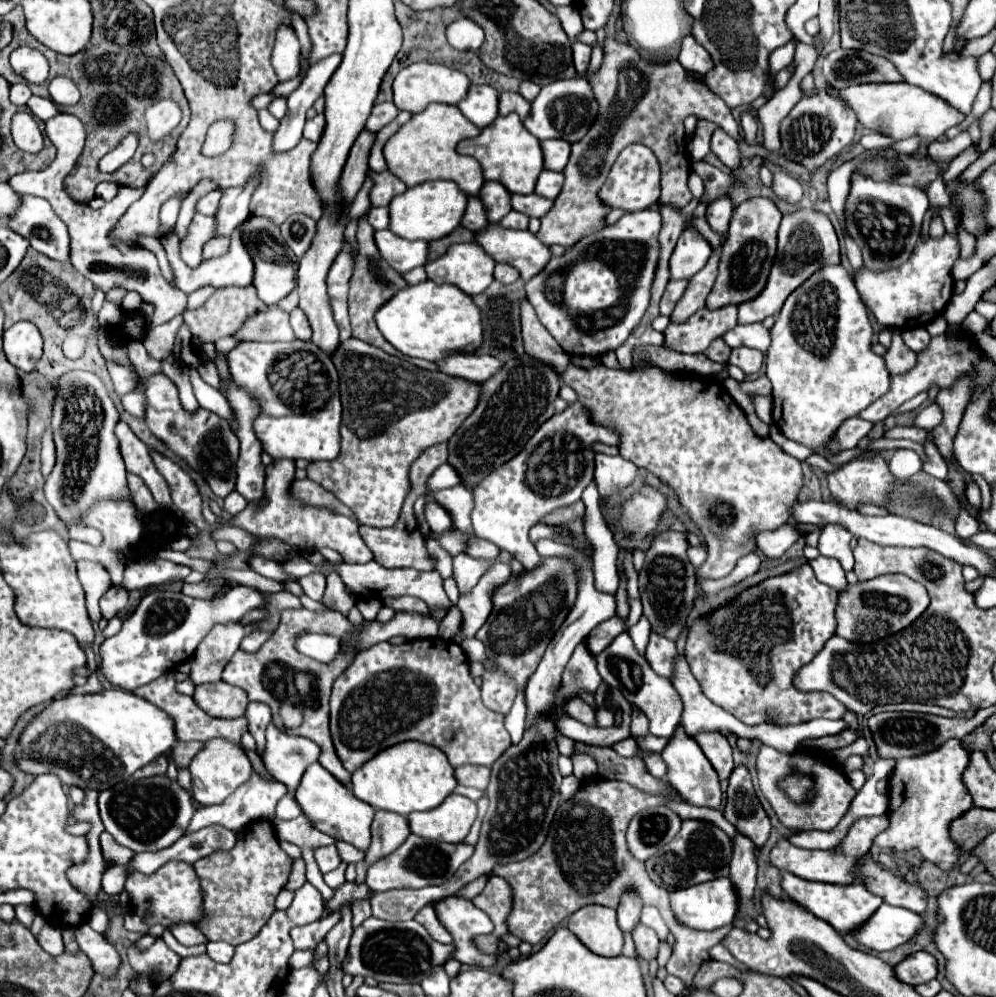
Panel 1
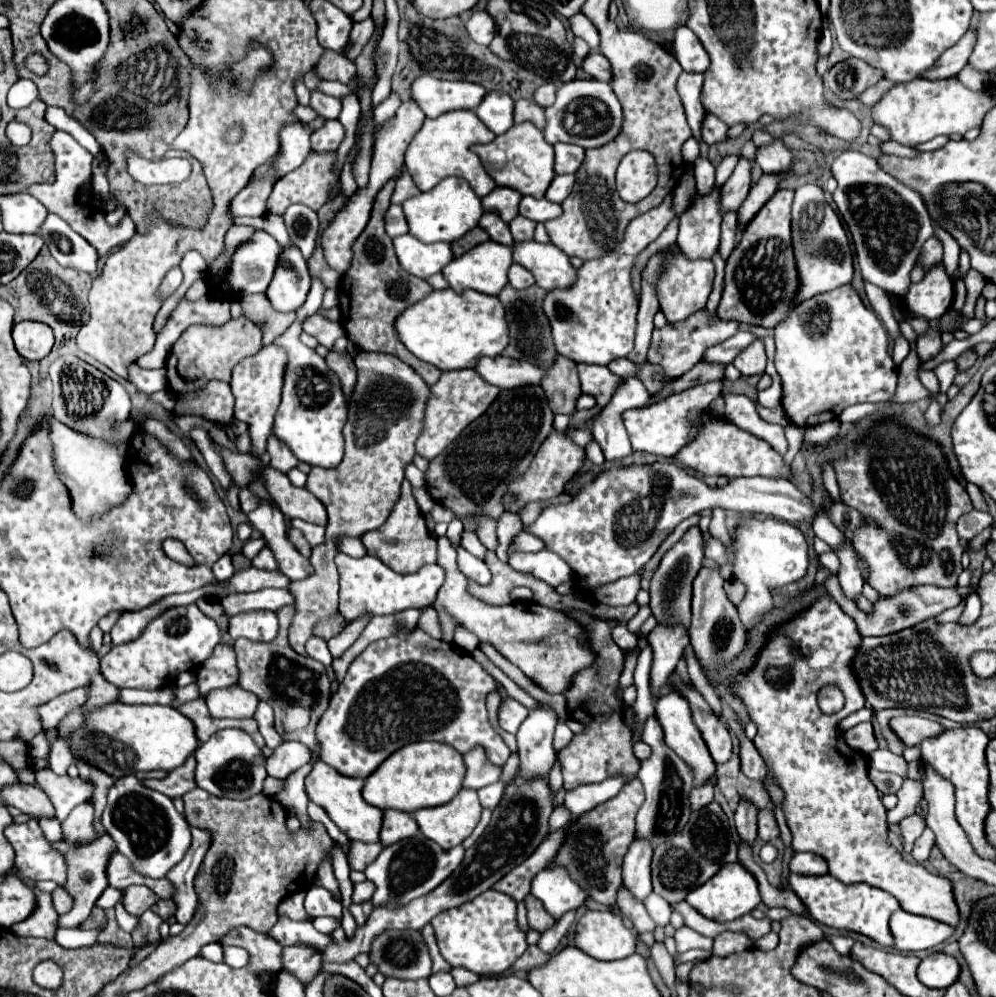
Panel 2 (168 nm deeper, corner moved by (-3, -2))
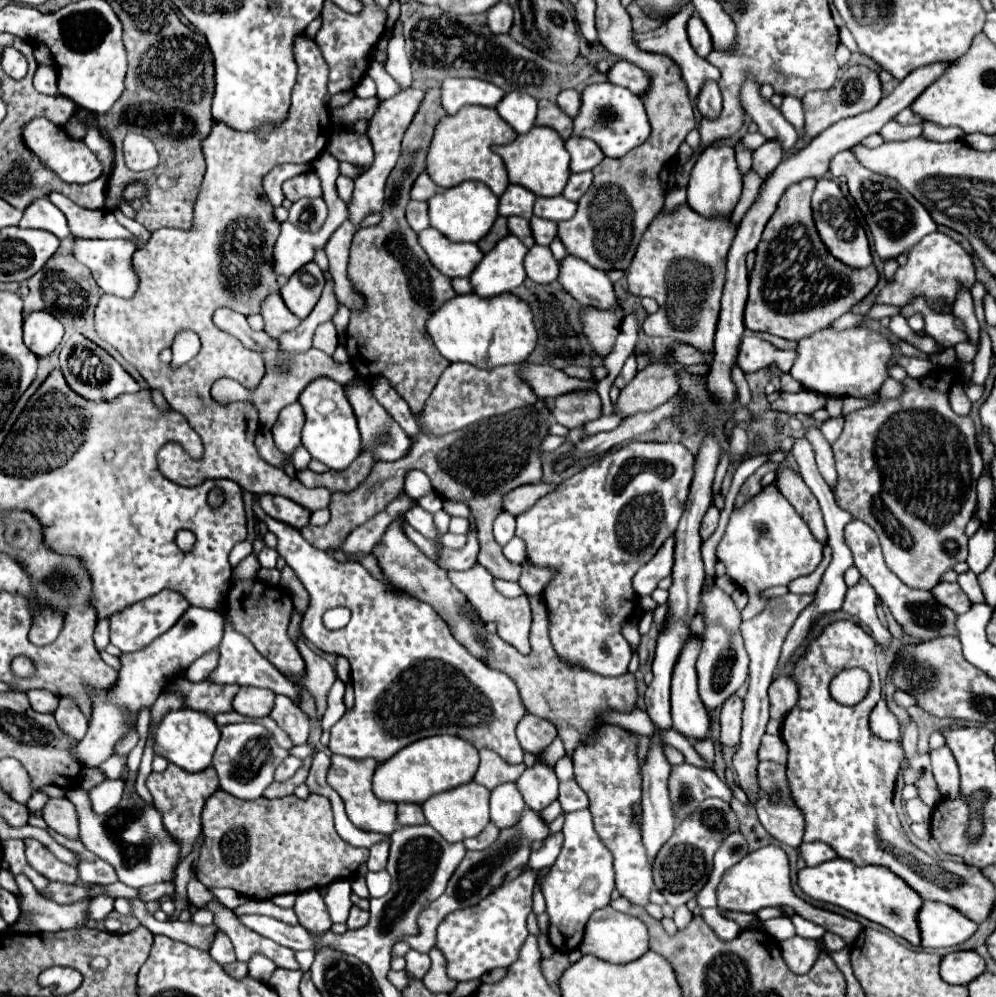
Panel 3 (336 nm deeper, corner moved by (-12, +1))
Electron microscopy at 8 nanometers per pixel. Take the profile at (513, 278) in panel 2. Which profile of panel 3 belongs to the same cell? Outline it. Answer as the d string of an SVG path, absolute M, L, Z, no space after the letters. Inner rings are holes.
M533 246L525 256L527 276L537 284L549 284L559 276L559 264L553 258L549 246Z

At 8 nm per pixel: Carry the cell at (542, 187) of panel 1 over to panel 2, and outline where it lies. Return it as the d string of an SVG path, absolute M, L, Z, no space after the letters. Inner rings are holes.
M558 175L558 177L554 177L554 181L550 183L550 187L546 191L546 199L552 201L552 203L562 203L570 195L570 191L574 187L574 181L576 181L574 175Z

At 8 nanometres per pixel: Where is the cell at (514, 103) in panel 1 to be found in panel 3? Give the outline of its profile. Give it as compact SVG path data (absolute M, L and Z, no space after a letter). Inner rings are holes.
M539 100L539 114L537 114L537 124L539 126L549 126L561 134L563 140L571 136L573 128L573 118L569 118L555 102L549 100Z

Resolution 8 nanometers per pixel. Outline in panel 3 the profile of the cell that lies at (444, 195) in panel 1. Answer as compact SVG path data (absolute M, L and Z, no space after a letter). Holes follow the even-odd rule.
M461 182L429 200L431 226L455 242L479 242L497 218L499 198L483 182Z

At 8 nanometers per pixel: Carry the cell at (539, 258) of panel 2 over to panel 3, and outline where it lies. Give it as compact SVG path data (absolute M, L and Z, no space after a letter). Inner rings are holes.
M575 256L563 260L557 280L583 306L615 308L615 304L619 304L609 276Z

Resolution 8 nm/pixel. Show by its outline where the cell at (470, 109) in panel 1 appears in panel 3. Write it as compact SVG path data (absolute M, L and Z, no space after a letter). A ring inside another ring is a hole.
M509 92L499 104L497 104L499 116L511 124L519 134L529 132L535 126L537 116L537 100L533 96L527 96L523 92Z

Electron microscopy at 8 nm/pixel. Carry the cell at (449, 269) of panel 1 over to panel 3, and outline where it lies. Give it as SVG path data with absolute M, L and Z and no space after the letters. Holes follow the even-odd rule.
M509 234L507 238L499 240L499 244L489 254L485 254L481 264L469 276L475 294L491 298L503 292L511 292L519 284L523 284L523 280L527 278L523 268L525 254L527 248L517 236Z

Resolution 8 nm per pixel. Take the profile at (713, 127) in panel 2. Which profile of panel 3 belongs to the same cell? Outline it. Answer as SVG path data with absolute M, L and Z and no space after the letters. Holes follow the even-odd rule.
M707 80L697 96L697 108L707 118L717 118L721 114L721 92L715 80Z

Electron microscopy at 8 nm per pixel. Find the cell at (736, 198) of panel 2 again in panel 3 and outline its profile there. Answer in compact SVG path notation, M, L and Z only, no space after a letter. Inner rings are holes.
M767 140L763 146L759 146L755 152L753 152L753 170L765 178L769 176L777 166L779 162L783 160L783 146L779 144L779 140Z

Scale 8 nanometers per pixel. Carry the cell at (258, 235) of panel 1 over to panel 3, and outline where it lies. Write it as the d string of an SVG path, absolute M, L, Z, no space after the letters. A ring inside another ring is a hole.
M315 262L305 264L281 288L283 302L287 304L287 308L291 312L295 312L295 316L299 316L303 320L315 308L315 304L321 296L323 284L325 284L325 278L323 278L323 272L319 270L319 266Z

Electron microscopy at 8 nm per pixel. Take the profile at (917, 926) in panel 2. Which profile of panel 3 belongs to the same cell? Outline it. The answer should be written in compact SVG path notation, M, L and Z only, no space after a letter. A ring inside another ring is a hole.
M925 902L917 920L921 928L921 946L925 948L959 946L969 940L979 926L957 908L939 902Z

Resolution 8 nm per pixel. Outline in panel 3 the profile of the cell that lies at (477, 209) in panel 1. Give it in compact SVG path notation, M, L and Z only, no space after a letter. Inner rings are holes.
M511 216L511 218L509 218L509 232L515 234L527 248L531 248L531 246L535 244L533 232L531 232L531 224L529 224L529 220L525 220L525 218Z

